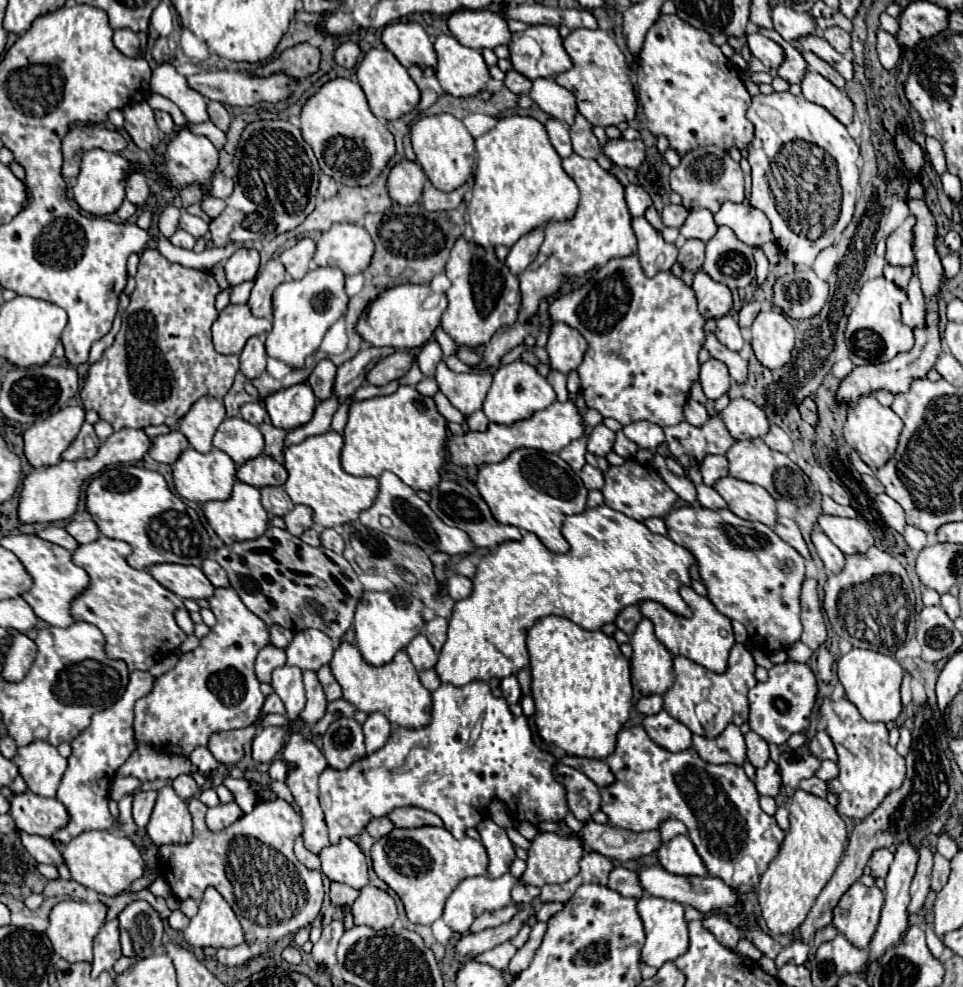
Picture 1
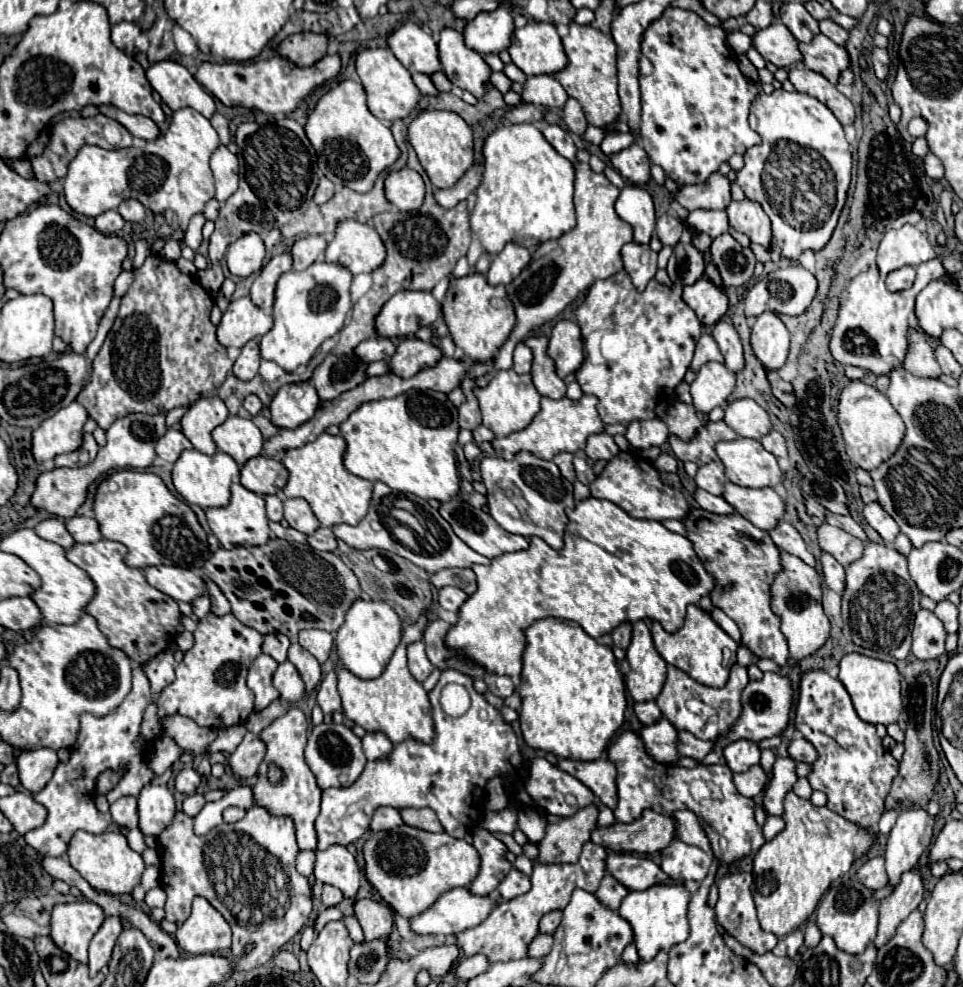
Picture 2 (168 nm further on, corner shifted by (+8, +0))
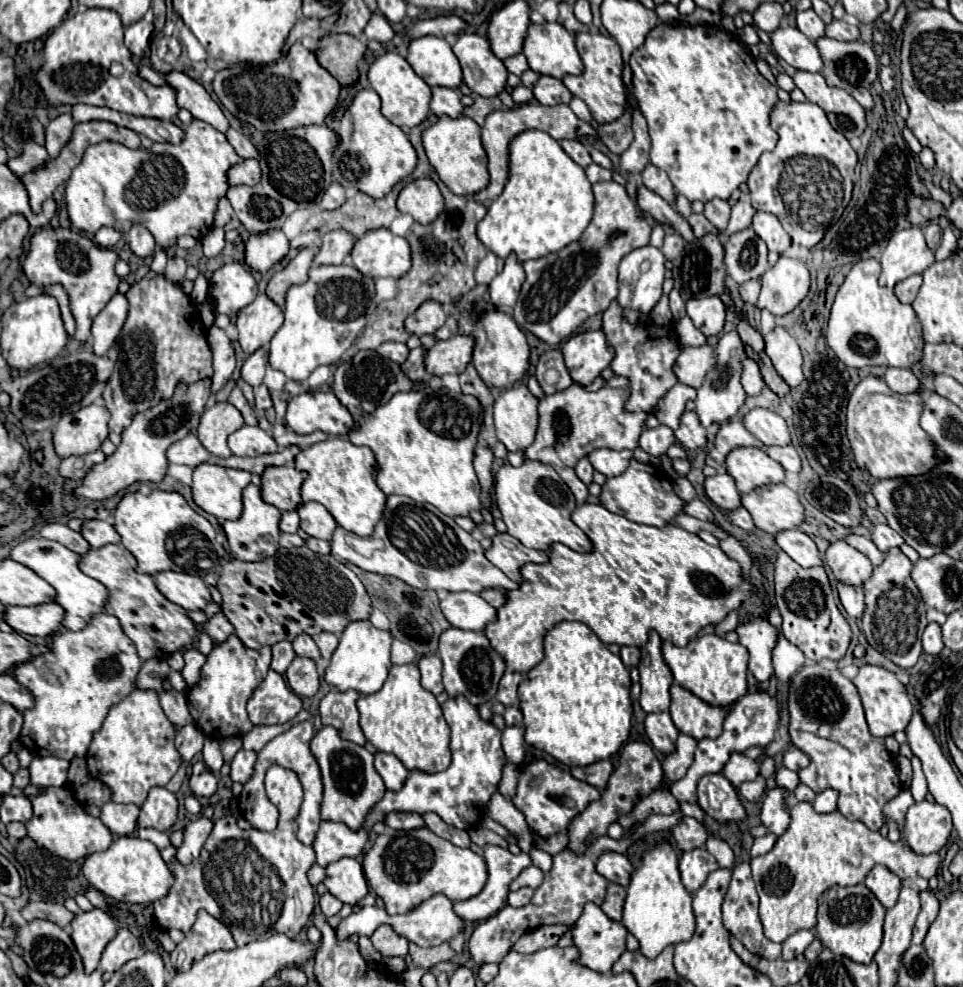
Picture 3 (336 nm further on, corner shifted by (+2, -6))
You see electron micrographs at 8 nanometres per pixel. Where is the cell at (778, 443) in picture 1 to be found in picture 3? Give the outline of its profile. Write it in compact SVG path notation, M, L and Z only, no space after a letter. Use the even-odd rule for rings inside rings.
M784 445L784 447L768 447L766 453L778 461L786 471L792 471L792 473L800 473L802 469L802 461L796 453L796 449L792 445Z

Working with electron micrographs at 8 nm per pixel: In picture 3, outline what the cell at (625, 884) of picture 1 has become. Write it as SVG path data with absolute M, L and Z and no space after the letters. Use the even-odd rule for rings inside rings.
M608 883L606 901L604 901L604 905L602 905L604 913L606 913L610 919L614 919L614 921L622 921L624 899L626 899L626 889L620 887L618 883Z

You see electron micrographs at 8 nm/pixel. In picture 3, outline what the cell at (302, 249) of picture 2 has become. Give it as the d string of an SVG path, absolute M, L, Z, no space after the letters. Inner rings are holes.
M330 231L322 237L322 247L314 257L314 265L342 265L354 247L354 237L348 231Z

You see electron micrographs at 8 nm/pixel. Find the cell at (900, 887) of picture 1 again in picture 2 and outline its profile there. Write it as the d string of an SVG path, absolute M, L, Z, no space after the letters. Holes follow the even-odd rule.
M902 811L896 825L892 827L886 843L886 873L888 885L894 889L900 881L900 875L918 865L920 855L932 841L934 817L926 811Z

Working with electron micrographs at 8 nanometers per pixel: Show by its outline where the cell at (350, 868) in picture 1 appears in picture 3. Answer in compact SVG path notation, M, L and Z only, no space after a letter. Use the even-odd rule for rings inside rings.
M350 857L338 859L326 867L324 885L336 899L346 905L360 903L368 893L362 865Z

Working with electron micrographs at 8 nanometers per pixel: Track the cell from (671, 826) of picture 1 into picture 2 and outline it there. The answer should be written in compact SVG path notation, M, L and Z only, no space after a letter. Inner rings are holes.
M676 811L674 813L674 821L678 821L678 839L688 843L688 845L696 845L700 849L704 849L706 853L710 853L710 843L700 827L700 821L696 819L696 815L692 811Z

